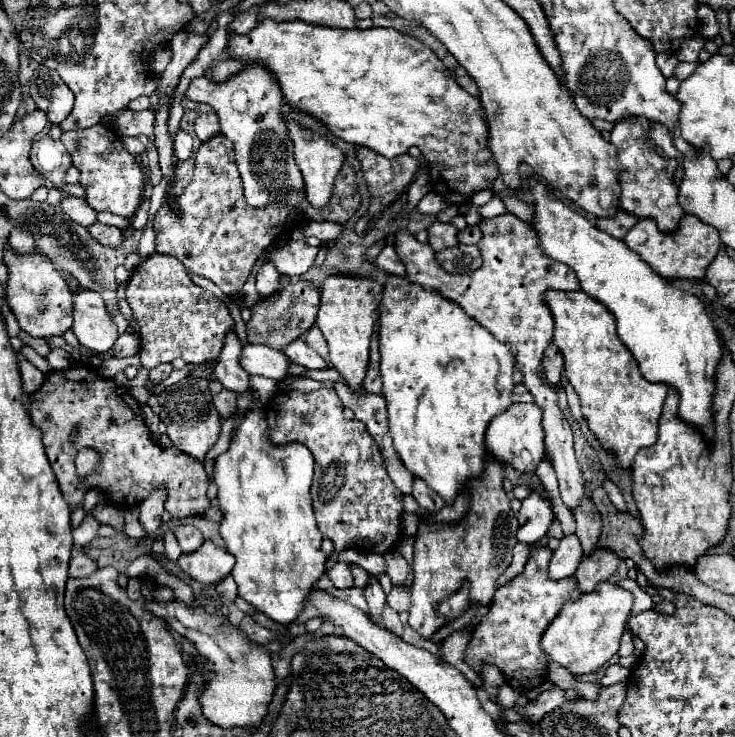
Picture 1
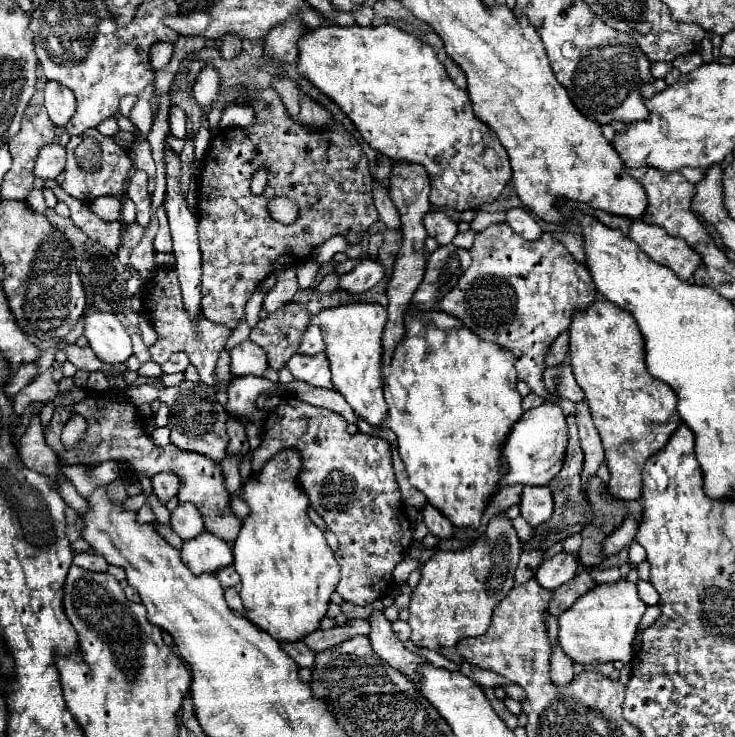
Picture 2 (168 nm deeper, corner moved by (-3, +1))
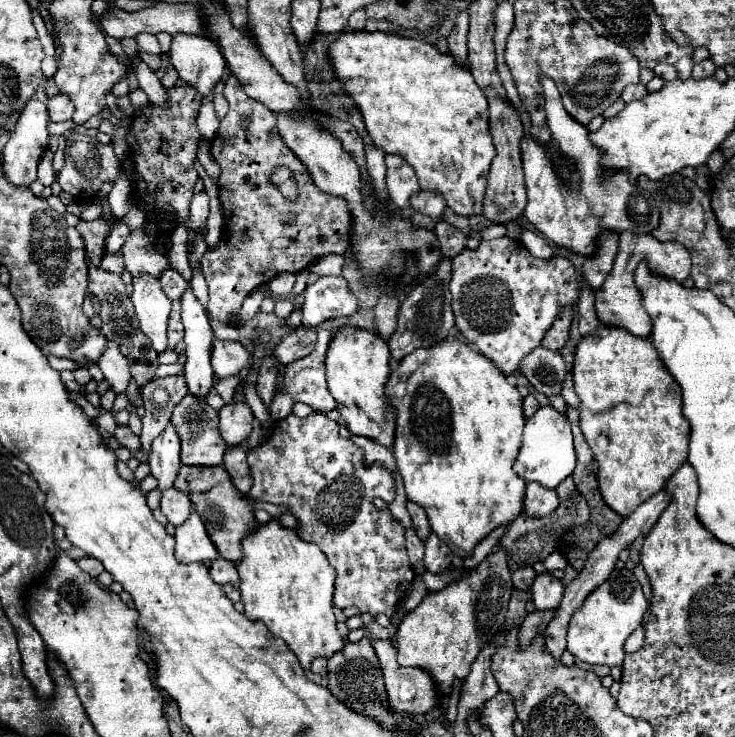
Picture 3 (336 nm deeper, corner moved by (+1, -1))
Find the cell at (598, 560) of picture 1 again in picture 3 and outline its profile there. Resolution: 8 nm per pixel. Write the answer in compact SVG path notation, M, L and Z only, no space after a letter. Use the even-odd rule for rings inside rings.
M553 608L553 610L535 610L535 612L527 614L521 628L519 628L519 644L525 648L537 632L543 632L547 628L547 624L555 618L555 614L557 614L557 608Z

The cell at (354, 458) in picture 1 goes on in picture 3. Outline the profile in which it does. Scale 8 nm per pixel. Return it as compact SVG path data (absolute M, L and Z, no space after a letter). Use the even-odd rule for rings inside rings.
M289 414L287 418L277 420L269 438L261 442L261 446L247 452L247 462L253 478L249 496L287 506L299 520L299 536L315 542L337 570L333 604L337 608L355 606L361 612L375 616L381 612L391 616L415 578L405 550L405 528L389 510L389 504L395 500L393 474L381 462L367 464L361 448L343 438L339 434L339 424L323 414L313 414L307 418Z

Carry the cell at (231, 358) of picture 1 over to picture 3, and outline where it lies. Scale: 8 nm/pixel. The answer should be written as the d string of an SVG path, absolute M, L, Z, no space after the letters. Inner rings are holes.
M233 402L219 410L219 432L227 444L241 444L253 424L253 412L247 402Z

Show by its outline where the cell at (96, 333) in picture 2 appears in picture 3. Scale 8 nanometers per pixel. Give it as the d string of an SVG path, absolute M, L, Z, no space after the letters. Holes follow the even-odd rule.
M107 340L107 346L105 346L103 354L99 356L97 366L101 368L101 372L105 374L105 380L111 384L111 388L117 394L125 392L125 388L131 380L131 372L129 372L129 362L121 354L117 340Z

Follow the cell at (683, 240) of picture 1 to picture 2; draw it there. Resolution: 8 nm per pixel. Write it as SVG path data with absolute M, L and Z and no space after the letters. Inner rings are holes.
M633 220L629 238L647 256L653 256L657 264L671 268L681 280L689 280L701 264L701 256L693 252L685 240L669 236L661 226L649 226L643 220Z

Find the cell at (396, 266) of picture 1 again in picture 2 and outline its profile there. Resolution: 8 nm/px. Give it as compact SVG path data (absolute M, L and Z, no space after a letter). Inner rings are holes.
M361 260L351 272L339 278L339 288L349 294L363 294L383 278L383 264L379 260Z

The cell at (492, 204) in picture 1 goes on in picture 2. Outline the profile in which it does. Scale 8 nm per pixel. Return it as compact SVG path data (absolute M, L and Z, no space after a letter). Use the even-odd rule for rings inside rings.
M513 208L507 212L507 224L517 232L521 234L525 240L529 242L535 242L537 238L541 238L543 230L539 228L539 224L531 218L529 212L521 210L521 208Z

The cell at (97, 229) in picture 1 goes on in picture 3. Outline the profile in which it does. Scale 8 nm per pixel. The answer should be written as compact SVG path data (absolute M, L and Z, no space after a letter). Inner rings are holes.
M99 218L99 220L93 220L93 222L79 220L77 230L79 230L79 234L85 240L85 250L87 250L89 260L99 266L101 258L105 254L105 240L109 236L111 222L107 218Z

